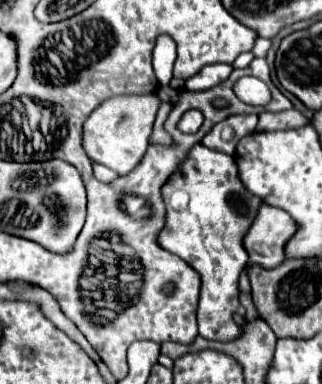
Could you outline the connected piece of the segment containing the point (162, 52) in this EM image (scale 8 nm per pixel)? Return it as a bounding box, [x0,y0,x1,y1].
[152,35,176,86]

